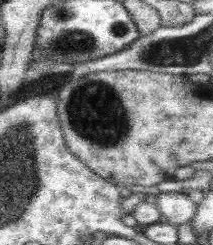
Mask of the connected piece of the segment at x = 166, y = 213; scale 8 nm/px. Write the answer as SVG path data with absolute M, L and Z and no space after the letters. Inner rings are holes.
M160 192L154 205L166 223L173 226L188 224L195 212L195 203L182 193Z

